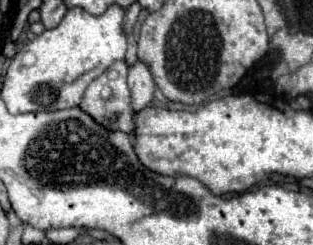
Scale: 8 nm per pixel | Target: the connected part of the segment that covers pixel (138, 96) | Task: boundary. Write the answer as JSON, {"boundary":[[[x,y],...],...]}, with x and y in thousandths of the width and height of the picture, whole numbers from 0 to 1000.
{"boundary":[[[438,245],[425,269],[412,269],[406,335],[412,335],[412,367],[419,367],[425,449],[444,457],[463,433],[476,433],[476,416],[489,400],[489,376],[495,376],[495,335],[489,335],[489,310],[482,310],[482,278],[463,253]]]}

